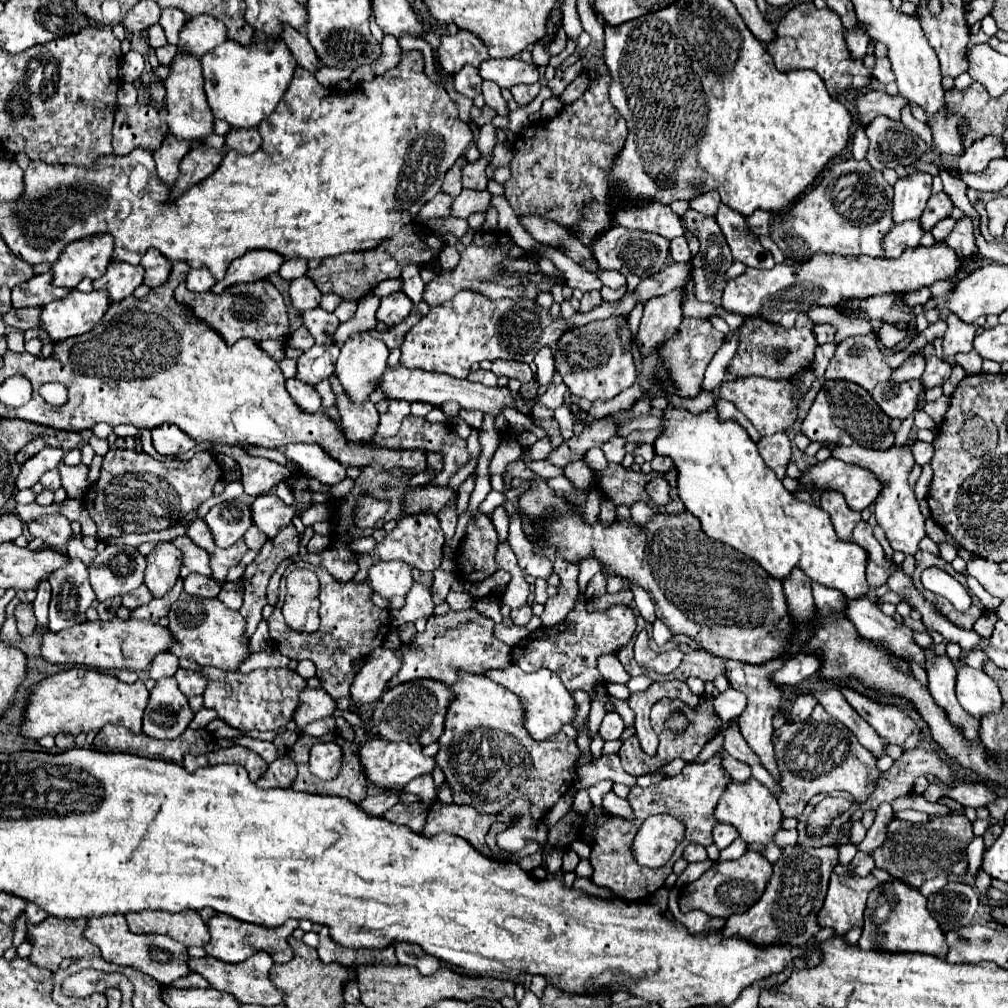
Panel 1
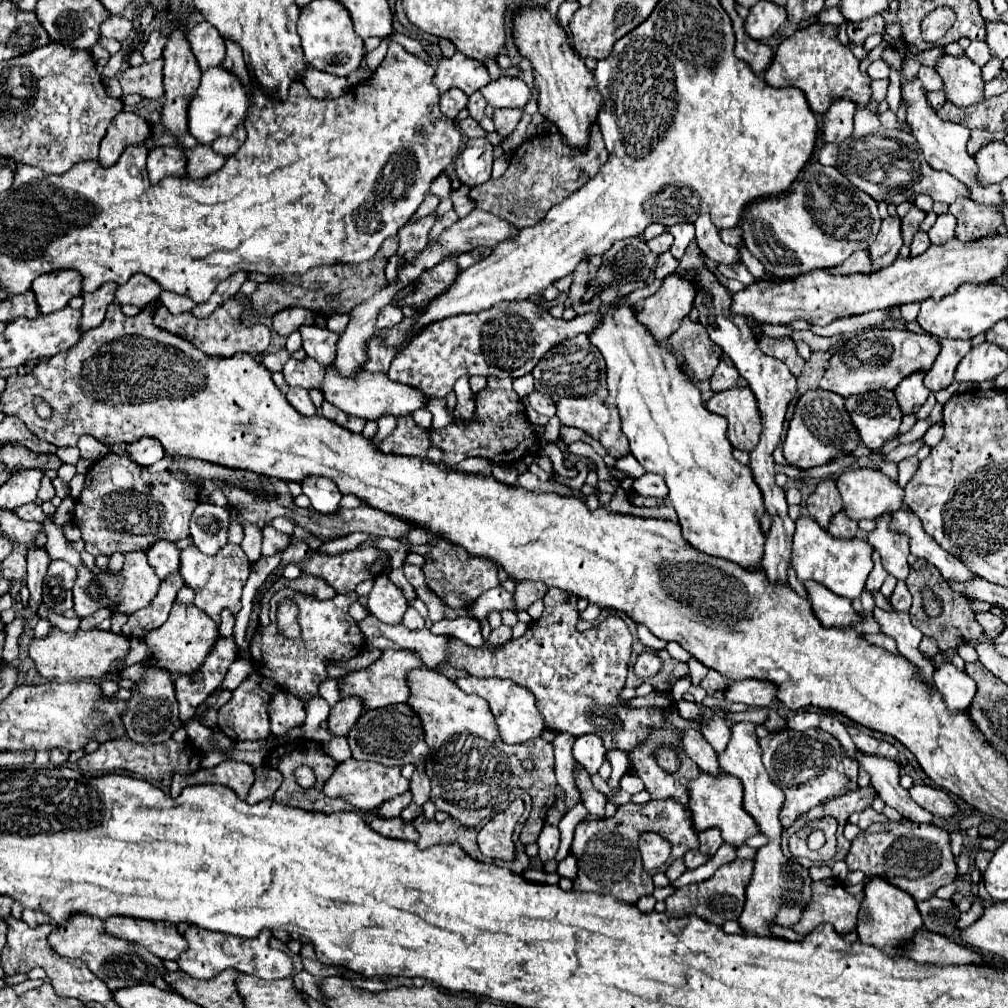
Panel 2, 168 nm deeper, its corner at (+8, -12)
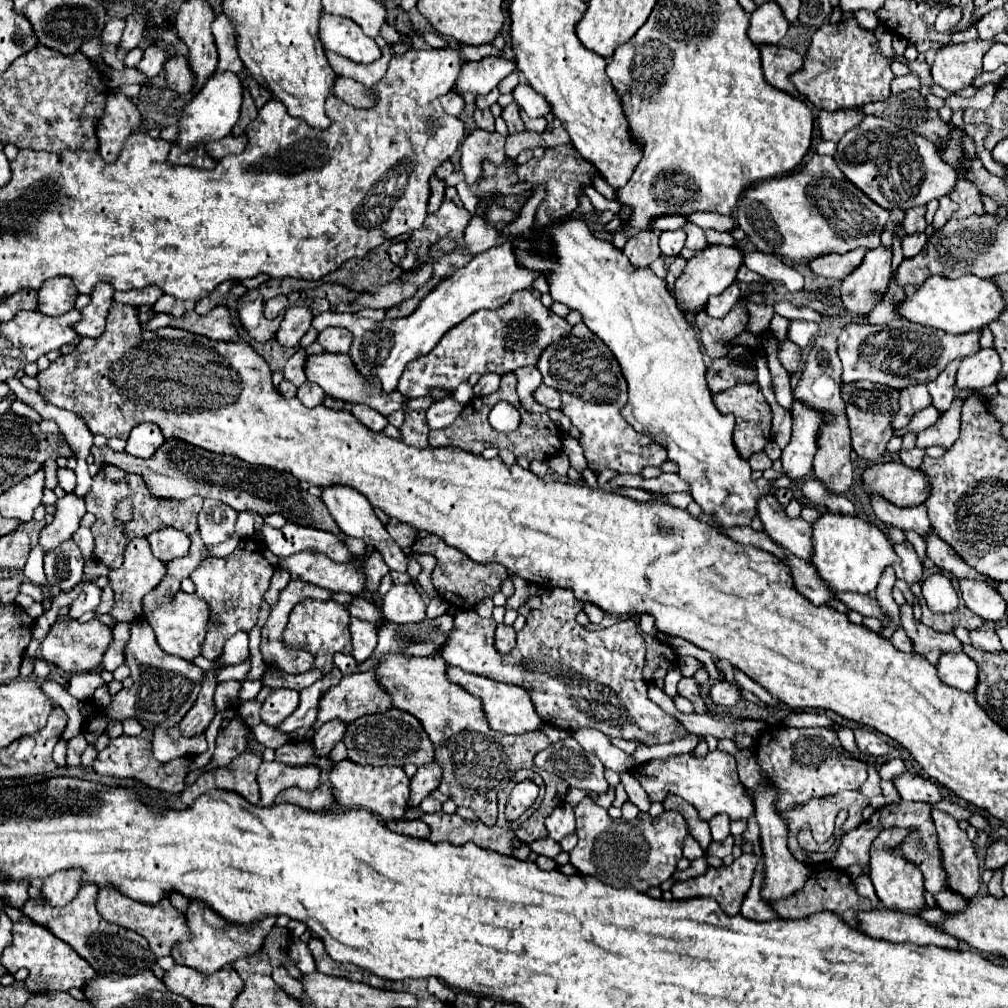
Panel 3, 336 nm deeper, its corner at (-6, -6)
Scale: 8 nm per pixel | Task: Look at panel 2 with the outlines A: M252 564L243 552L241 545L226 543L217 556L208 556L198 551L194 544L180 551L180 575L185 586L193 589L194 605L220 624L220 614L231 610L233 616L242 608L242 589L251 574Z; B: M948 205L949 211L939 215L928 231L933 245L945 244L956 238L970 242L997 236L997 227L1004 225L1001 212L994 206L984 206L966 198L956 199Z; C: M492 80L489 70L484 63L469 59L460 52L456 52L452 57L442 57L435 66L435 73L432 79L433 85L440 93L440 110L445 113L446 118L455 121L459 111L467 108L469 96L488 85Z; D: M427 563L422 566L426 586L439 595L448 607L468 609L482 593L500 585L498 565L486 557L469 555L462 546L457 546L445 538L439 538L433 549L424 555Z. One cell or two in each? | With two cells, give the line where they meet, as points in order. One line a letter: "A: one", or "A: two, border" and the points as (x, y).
A: one
B: two, border (947, 212), (955, 219), (957, 237)
C: two, border (440, 94), (451, 87), (457, 87), (468, 96)
D: one

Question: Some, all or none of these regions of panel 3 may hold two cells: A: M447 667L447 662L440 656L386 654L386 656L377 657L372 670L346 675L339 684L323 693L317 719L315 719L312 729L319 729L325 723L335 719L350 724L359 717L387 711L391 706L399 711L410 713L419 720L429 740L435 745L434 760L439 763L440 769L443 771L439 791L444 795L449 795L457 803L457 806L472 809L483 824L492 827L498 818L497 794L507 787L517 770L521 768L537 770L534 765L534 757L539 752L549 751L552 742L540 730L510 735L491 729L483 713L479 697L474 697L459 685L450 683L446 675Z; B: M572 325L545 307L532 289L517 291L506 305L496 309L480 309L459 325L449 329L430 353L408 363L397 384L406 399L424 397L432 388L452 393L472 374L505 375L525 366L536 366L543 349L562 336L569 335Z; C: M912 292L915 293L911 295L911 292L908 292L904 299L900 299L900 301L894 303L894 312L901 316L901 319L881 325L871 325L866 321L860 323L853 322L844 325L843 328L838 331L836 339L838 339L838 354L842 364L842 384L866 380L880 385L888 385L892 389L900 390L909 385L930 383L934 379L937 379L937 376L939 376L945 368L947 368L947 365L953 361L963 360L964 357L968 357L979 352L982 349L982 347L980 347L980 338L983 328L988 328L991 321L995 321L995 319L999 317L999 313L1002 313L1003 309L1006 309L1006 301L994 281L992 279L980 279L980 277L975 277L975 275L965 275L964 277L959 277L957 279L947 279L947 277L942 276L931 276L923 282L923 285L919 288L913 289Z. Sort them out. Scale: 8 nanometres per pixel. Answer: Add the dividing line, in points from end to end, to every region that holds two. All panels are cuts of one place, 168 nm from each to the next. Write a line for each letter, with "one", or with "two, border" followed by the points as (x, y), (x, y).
A: two, border (372, 669), (376, 681), (388, 694), (392, 705)
B: one
C: two, border (901, 318), (940, 328), (951, 333), (972, 331), (974, 329), (981, 330)

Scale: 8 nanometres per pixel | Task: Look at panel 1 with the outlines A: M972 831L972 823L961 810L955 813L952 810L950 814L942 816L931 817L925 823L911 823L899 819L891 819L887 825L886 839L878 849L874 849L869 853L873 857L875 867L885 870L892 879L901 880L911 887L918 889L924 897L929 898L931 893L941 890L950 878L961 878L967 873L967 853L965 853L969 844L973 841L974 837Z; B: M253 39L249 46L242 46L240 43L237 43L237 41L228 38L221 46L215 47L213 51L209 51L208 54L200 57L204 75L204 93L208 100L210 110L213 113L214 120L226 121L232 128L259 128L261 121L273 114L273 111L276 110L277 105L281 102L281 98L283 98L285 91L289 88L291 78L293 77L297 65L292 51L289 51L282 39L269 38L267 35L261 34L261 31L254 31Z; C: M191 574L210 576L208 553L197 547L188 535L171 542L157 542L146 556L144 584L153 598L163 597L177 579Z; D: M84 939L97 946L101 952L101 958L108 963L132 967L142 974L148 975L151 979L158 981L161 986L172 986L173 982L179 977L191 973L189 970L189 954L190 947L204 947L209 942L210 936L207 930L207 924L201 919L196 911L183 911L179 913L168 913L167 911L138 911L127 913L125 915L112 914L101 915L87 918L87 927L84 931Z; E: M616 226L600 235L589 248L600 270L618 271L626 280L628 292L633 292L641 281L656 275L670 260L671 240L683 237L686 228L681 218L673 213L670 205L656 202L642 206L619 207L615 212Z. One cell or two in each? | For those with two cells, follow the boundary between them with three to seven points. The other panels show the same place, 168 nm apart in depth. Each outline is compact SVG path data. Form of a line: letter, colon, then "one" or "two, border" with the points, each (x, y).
A: two, border (950, 877), (940, 873), (927, 880), (919, 889)
B: one
C: two, border (169, 542), (181, 553), (180, 577)
D: two, border (124, 915), (126, 925), (133, 932), (165, 934), (188, 947)
E: two, border (616, 226), (622, 225), (638, 230), (655, 232), (669, 242)

